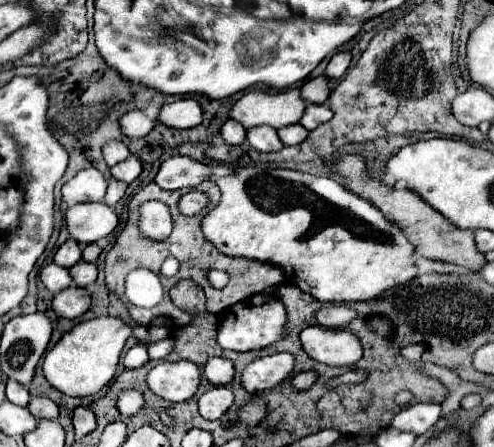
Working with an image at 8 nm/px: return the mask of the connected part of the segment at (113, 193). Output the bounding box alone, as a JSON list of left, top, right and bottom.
[105,180,127,206]

